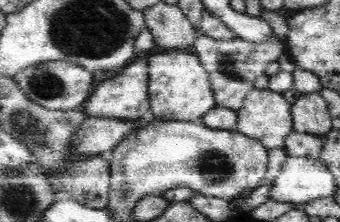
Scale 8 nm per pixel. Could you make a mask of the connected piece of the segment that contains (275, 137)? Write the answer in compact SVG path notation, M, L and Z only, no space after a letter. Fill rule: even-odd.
M254 88L246 95L243 107L237 110L235 130L250 139L256 139L270 151L283 148L286 137L293 131L291 104L282 93Z

